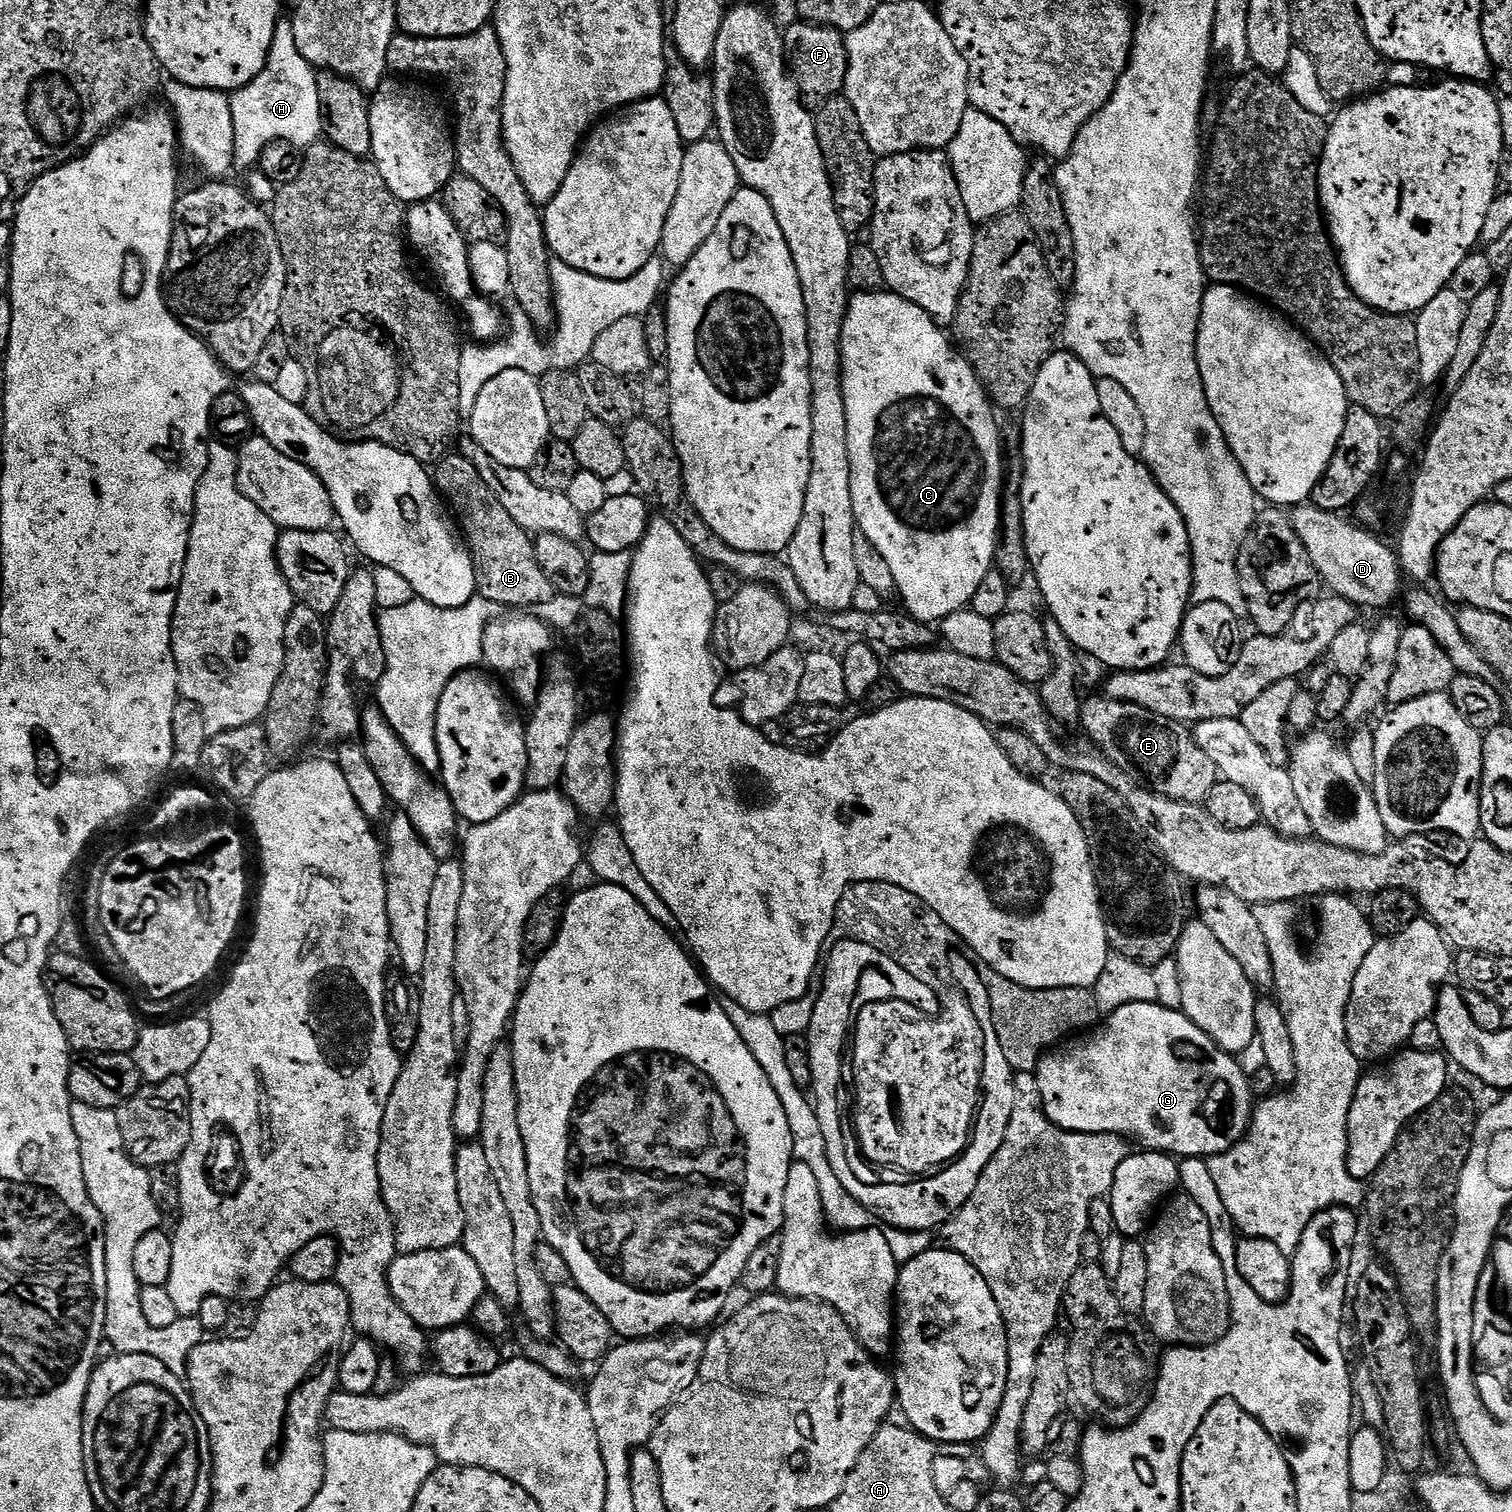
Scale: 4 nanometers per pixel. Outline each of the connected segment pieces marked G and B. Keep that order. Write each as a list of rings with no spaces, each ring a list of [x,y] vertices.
[[[1157,1002],[1155,1004],[1131,1004],[1122,1006],[1118,1010],[1107,1013],[1103,1021],[1101,1032],[1093,1031],[1092,1037],[1088,1034],[1080,1034],[1067,1042],[1045,1052],[1038,1062],[1034,1075],[1038,1082],[1038,1090],[1042,1098],[1044,1112],[1060,1128],[1067,1132],[1089,1132],[1090,1134],[1102,1134],[1109,1132],[1115,1136],[1123,1136],[1129,1141],[1137,1140],[1139,1147],[1153,1152],[1166,1152],[1176,1158],[1211,1158],[1230,1150],[1247,1133],[1248,1126],[1252,1123],[1254,1111],[1254,1097],[1249,1076],[1240,1068],[1240,1061],[1235,1055],[1224,1052],[1217,1047],[1204,1031],[1192,1020],[1191,1016],[1184,1015],[1183,1011],[1175,1008],[1163,1008]]]
[[[459,454],[441,456],[434,464],[434,483],[437,492],[454,513],[455,523],[468,545],[468,552],[474,562],[476,591],[481,598],[500,605],[504,610],[532,610],[540,603],[549,603],[557,595],[550,578],[546,578],[546,574],[542,574],[542,566],[538,566],[533,537],[522,526],[518,526],[518,522],[510,518],[510,514],[506,514],[506,506],[498,502],[490,486],[482,482],[482,474],[478,474],[478,470],[468,459]]]

